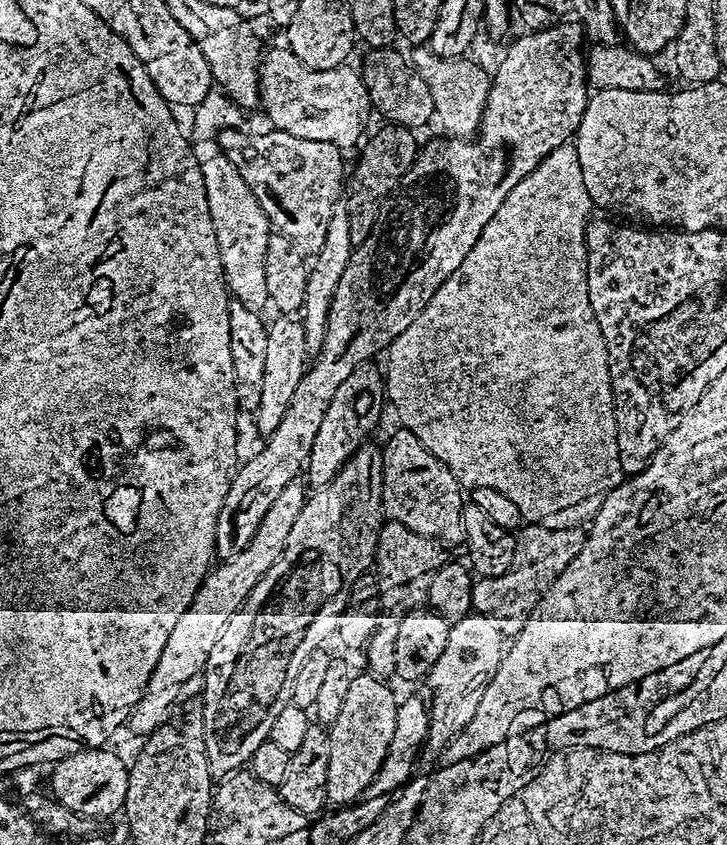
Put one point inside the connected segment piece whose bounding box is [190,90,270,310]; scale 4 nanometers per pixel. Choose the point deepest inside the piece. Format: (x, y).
(241, 227)

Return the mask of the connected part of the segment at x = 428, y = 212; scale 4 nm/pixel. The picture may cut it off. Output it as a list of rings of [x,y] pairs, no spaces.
[[[557,22],[551,28],[547,28],[541,32],[525,31],[523,33],[524,36],[518,37],[505,50],[504,57],[501,58],[496,72],[494,68],[494,71],[491,73],[492,85],[488,91],[484,113],[480,119],[480,126],[475,133],[474,139],[443,138],[444,140],[430,141],[425,148],[423,145],[417,151],[410,170],[406,170],[406,174],[400,180],[400,183],[384,197],[382,203],[377,207],[368,237],[365,240],[359,241],[353,247],[350,262],[346,262],[346,270],[343,271],[342,278],[338,281],[338,288],[334,290],[334,298],[330,302],[330,314],[326,322],[326,334],[322,338],[322,346],[320,347],[320,351],[315,353],[314,359],[309,363],[308,367],[304,369],[302,382],[298,382],[298,386],[294,390],[294,395],[290,398],[290,406],[286,406],[286,414],[282,414],[282,422],[278,422],[278,426],[266,437],[263,441],[264,445],[245,464],[243,461],[235,469],[232,484],[228,487],[228,493],[222,502],[222,510],[218,514],[218,522],[216,523],[215,555],[220,560],[228,560],[234,554],[238,554],[238,550],[245,548],[250,542],[250,538],[254,536],[254,530],[258,530],[258,522],[262,522],[262,517],[266,514],[266,510],[270,510],[270,505],[274,502],[274,498],[278,498],[279,492],[285,486],[290,486],[290,482],[297,479],[305,471],[308,463],[308,455],[314,446],[314,438],[318,434],[318,429],[322,426],[322,418],[326,415],[326,410],[330,407],[330,402],[334,399],[334,390],[338,390],[338,386],[342,386],[342,381],[349,374],[354,374],[354,370],[358,366],[362,366],[365,362],[375,361],[377,359],[375,356],[379,352],[380,355],[387,353],[388,347],[394,342],[394,338],[398,338],[398,334],[402,334],[402,330],[407,330],[414,322],[414,318],[418,318],[418,314],[422,314],[422,310],[426,310],[426,306],[430,302],[430,298],[434,298],[438,286],[442,286],[442,282],[446,282],[446,278],[450,278],[450,274],[454,274],[454,270],[458,270],[458,266],[462,266],[462,262],[466,262],[466,254],[470,254],[470,250],[474,250],[474,242],[478,242],[482,230],[486,230],[486,222],[490,222],[490,218],[494,218],[494,214],[498,214],[498,206],[502,206],[502,202],[506,202],[506,194],[510,194],[510,190],[514,190],[514,186],[518,186],[518,182],[522,182],[522,178],[526,178],[532,173],[546,157],[554,154],[554,150],[558,150],[575,137],[578,126],[582,122],[582,114],[586,110],[590,95],[590,85],[588,75],[586,74],[586,66],[584,65],[586,59],[586,37],[579,23],[564,23]]]

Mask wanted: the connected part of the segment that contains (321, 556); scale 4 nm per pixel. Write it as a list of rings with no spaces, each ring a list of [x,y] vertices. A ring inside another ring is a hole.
[[[366,442],[362,447],[344,463],[342,470],[329,484],[321,484],[315,489],[316,492],[305,499],[302,506],[302,514],[294,521],[294,530],[290,530],[290,538],[274,566],[262,574],[258,586],[250,590],[246,602],[226,622],[226,630],[222,630],[222,635],[218,637],[218,643],[214,645],[214,650],[210,650],[210,658],[206,658],[206,666],[202,673],[204,680],[204,704],[202,711],[204,713],[204,745],[206,746],[206,758],[212,771],[213,777],[223,778],[230,776],[234,772],[239,772],[248,763],[248,759],[262,746],[262,742],[268,739],[270,726],[274,726],[274,718],[278,718],[278,713],[292,703],[292,691],[294,690],[294,677],[298,674],[298,669],[308,655],[310,650],[325,647],[328,639],[337,635],[340,626],[340,616],[348,606],[348,597],[352,594],[352,587],[356,585],[356,579],[365,575],[373,567],[376,559],[376,535],[380,533],[382,523],[382,509],[380,506],[380,483],[384,477],[384,453],[379,447],[375,448],[372,442]]]

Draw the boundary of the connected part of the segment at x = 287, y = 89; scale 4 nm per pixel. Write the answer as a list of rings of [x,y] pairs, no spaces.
[[[287,46],[272,48],[269,52],[267,49],[259,69],[260,104],[272,123],[269,125],[275,131],[294,134],[298,138],[330,142],[342,150],[355,149],[365,135],[364,123],[372,103],[363,75],[348,67],[314,70],[307,68]]]

